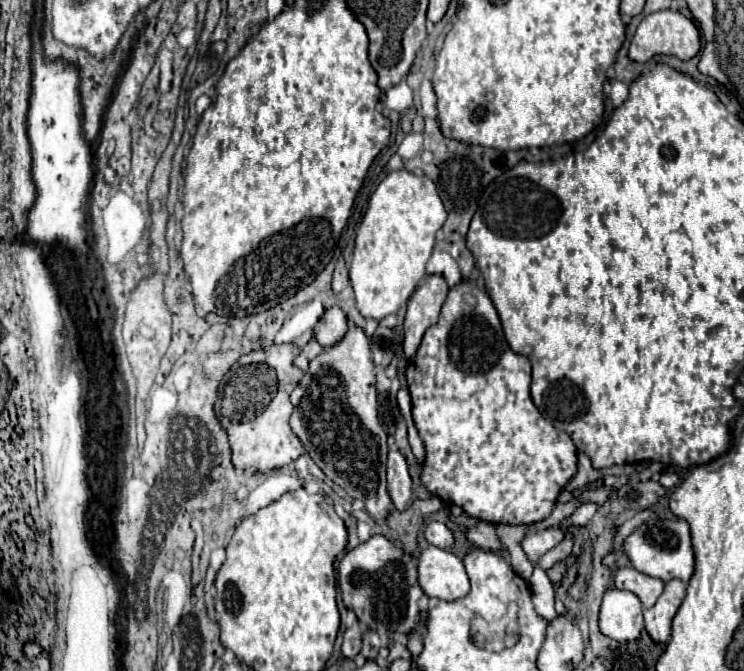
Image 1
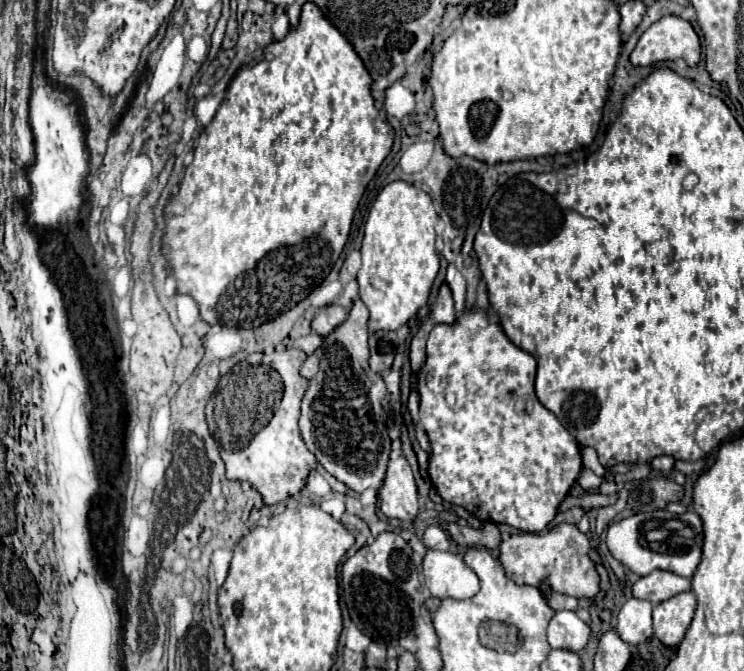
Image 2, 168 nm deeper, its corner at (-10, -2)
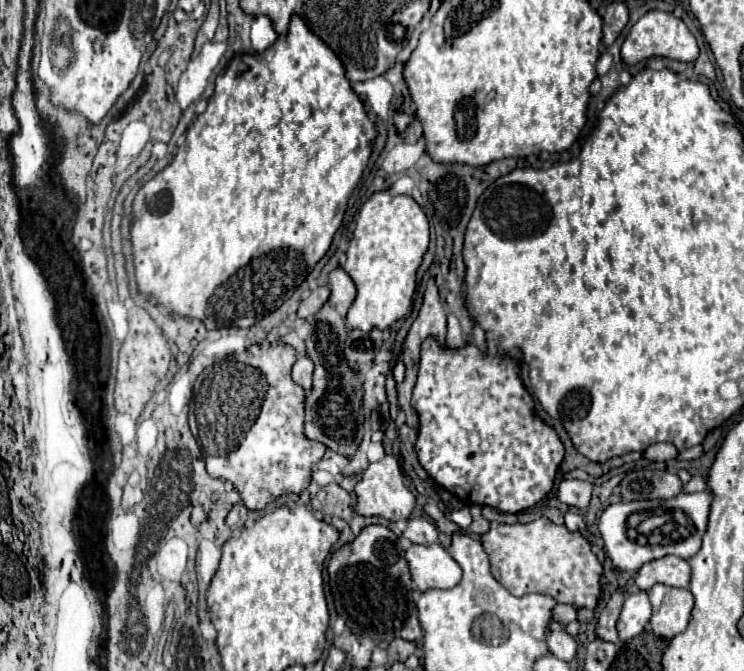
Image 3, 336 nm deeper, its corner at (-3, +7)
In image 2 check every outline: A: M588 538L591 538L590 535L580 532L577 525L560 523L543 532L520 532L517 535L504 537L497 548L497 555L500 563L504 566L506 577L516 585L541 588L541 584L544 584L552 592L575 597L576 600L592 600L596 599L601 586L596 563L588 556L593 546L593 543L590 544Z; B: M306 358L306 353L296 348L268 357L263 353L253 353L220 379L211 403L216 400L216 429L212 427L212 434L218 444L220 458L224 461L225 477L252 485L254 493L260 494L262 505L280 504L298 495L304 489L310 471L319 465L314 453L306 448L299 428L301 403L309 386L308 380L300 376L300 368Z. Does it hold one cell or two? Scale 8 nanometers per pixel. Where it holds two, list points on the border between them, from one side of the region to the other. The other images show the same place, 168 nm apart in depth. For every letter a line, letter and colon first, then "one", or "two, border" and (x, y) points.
A: one
B: one

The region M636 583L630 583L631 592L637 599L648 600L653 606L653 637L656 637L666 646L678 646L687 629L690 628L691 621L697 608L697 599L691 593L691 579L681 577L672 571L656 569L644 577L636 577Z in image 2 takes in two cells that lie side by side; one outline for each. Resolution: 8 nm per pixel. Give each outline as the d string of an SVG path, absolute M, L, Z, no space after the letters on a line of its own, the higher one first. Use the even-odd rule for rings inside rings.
M656 569L634 580L636 583L630 583L632 595L637 599L648 600L652 606L663 603L678 593L691 592L691 579L676 575L672 571Z
M691 592L678 593L653 606L653 637L666 646L678 646L690 628L696 608L696 595Z

